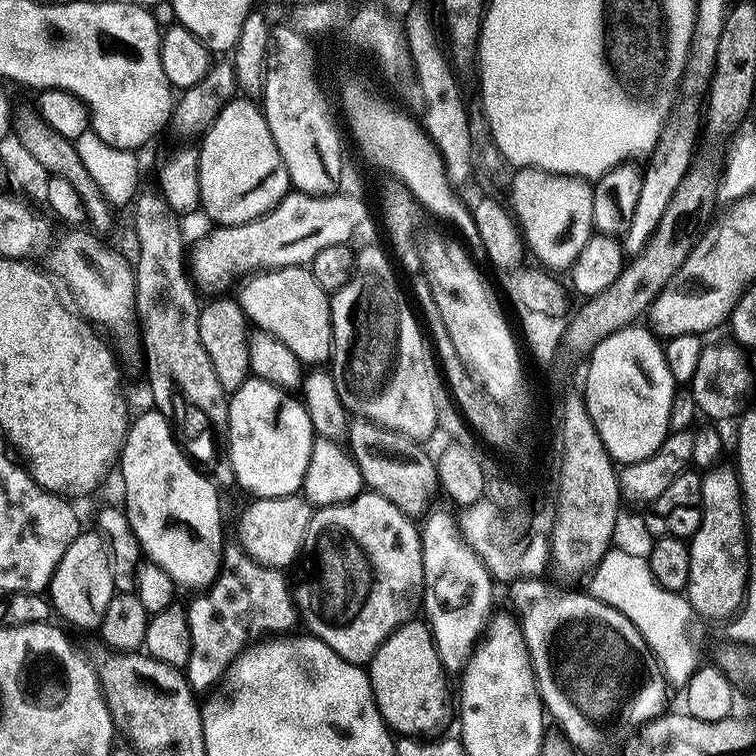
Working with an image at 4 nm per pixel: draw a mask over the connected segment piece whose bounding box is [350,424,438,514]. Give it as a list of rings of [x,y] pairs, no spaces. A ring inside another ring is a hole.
[[[356,424],[352,428],[352,444],[350,451],[356,457],[356,464],[365,485],[369,489],[382,492],[389,500],[398,505],[403,512],[415,513],[415,508],[429,507],[428,499],[438,492],[438,472],[428,460],[408,460],[404,452],[395,452],[387,440],[385,429],[380,426],[367,428],[364,424]]]

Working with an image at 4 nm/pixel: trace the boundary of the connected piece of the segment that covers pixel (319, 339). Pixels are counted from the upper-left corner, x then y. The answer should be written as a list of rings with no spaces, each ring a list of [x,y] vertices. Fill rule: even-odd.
[[[280,268],[277,272],[268,271],[272,270],[264,270],[253,275],[256,277],[244,288],[242,302],[246,307],[248,318],[257,329],[269,332],[286,341],[303,365],[323,365],[320,363],[323,360],[327,361],[332,355],[332,306],[329,293],[309,269],[309,273],[304,268]]]

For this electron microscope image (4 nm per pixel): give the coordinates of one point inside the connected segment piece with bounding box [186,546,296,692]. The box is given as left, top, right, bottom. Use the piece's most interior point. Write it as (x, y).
(246, 594)

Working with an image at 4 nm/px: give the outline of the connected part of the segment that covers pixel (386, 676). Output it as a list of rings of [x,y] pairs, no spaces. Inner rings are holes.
[[[424,620],[403,624],[393,628],[380,647],[371,653],[372,668],[367,669],[368,677],[372,679],[372,692],[380,713],[393,733],[432,734],[448,716],[445,661],[436,648],[432,628]]]

